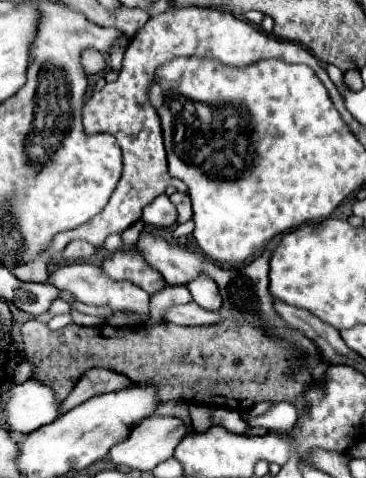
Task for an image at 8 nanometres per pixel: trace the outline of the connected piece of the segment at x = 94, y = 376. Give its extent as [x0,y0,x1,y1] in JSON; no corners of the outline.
[61,368,131,412]

